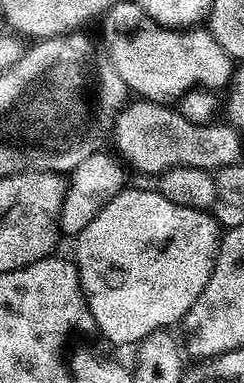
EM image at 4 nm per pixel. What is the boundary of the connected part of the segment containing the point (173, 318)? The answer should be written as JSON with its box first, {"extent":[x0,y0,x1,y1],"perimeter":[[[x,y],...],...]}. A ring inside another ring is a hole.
{"extent":[75,188,222,348],"perimeter":[[[126,188],[121,190],[91,219],[87,224],[87,228],[83,228],[75,238],[75,242],[77,242],[77,255],[75,255],[77,275],[81,281],[81,290],[85,294],[85,305],[89,307],[92,325],[97,325],[98,332],[107,341],[114,342],[117,346],[130,346],[130,348],[136,347],[147,336],[154,334],[156,330],[169,330],[173,328],[176,322],[178,325],[188,314],[189,309],[193,307],[195,300],[199,300],[203,288],[207,288],[207,280],[211,280],[211,272],[215,268],[217,251],[222,237],[222,227],[209,210],[196,210],[195,208],[180,206],[171,200],[167,200],[167,196],[163,196],[156,189],[132,190],[132,188]]]}

